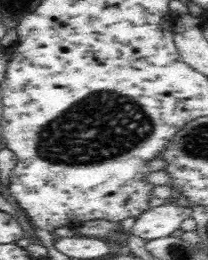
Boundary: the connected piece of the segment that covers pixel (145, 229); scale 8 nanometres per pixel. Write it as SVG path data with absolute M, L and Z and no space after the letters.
M162 204L142 213L131 227L130 232L145 241L168 237L176 233L186 218L192 218L190 207Z

